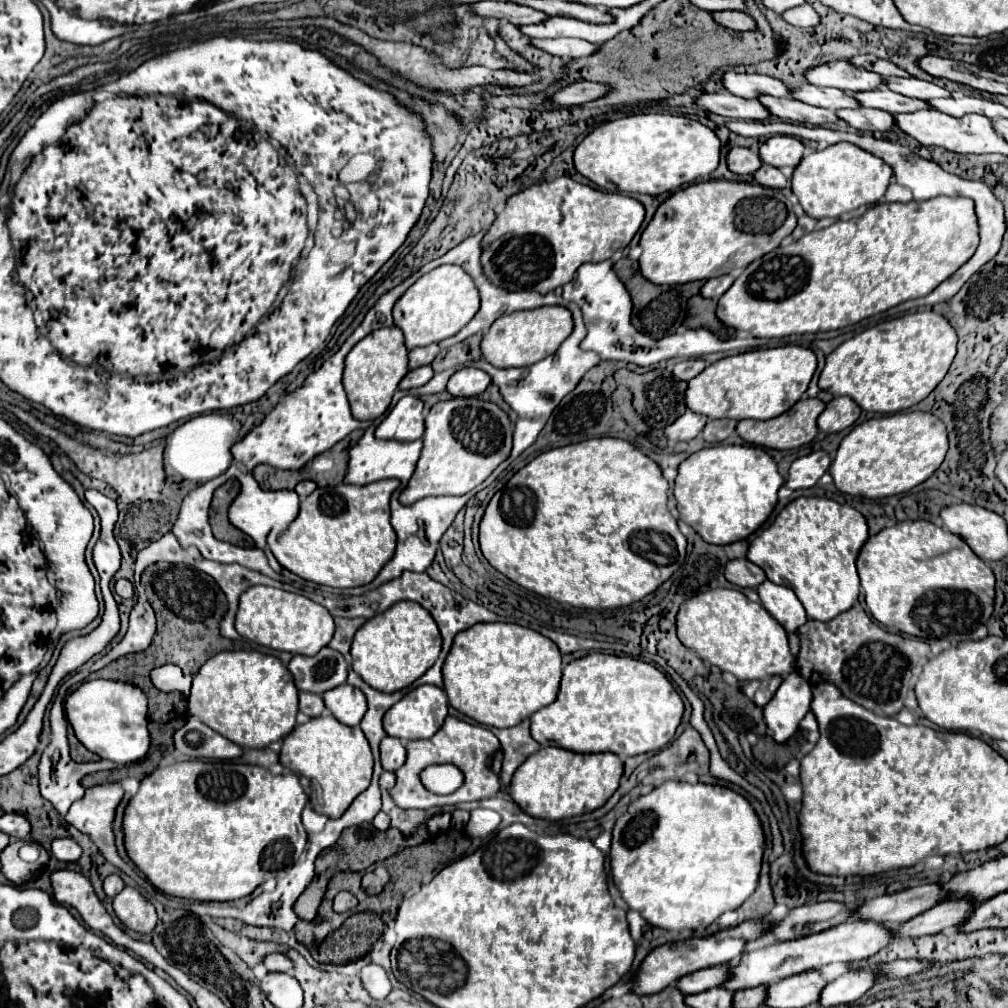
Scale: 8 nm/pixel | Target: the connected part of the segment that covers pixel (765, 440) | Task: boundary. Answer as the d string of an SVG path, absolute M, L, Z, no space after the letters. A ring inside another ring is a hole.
M806 398L806 400L798 400L798 404L794 404L794 408L790 408L788 412L772 418L772 420L740 420L736 426L736 432L742 440L746 440L748 444L754 446L766 446L766 448L776 448L776 450L790 450L790 448L798 448L802 444L808 444L814 440L814 436L818 434L818 426L816 426L816 418L820 416L820 412L824 410L824 402L818 398Z

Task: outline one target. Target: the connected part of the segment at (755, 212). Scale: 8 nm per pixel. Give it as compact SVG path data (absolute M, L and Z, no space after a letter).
M708 180L692 184L684 190L674 192L666 198L650 224L640 236L640 272L646 280L654 284L686 284L692 280L708 280L732 272L734 268L746 268L752 260L772 252L780 246L796 226L796 216L786 206L786 196L774 188L764 188L760 184L730 182L730 180Z

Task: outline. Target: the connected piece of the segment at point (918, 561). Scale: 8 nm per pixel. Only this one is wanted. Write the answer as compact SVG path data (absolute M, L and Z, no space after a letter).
M904 520L904 522L898 522L890 528L884 528L880 530L878 534L870 536L866 540L866 544L862 546L860 554L858 554L858 560L856 560L856 568L858 568L858 576L860 576L860 586L862 586L862 592L864 592L864 600L866 600L866 606L870 610L870 614L886 628L892 628L892 630L900 630L902 634L910 634L910 636L918 636L918 638L924 638L924 640L942 640L950 646L956 646L960 642L966 642L966 640L976 640L976 630L978 628L984 628L986 620L990 618L992 610L994 610L994 574L992 570L968 548L968 544L964 540L960 540L958 536L954 536L952 532L948 530L942 530L940 526L934 526L932 522L928 520Z

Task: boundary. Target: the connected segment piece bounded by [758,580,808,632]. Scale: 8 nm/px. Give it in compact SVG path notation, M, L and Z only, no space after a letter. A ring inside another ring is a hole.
M766 580L758 586L758 596L762 606L782 624L786 632L796 632L808 620L802 602L786 586Z

